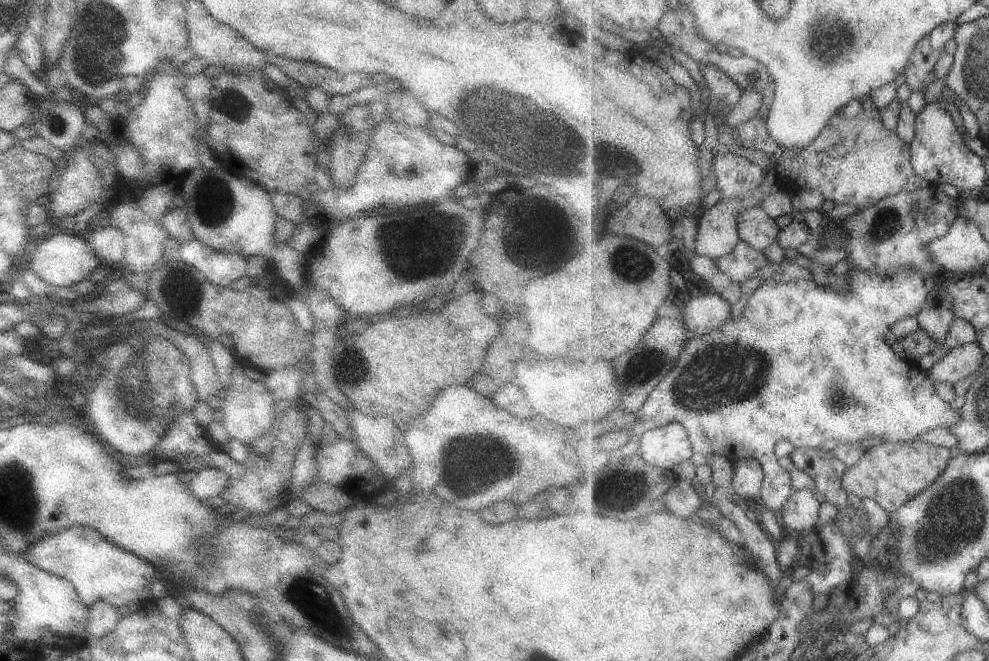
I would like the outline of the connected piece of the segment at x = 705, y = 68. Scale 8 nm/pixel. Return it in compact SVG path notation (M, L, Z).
M700 63L700 70L706 84L710 88L709 96L716 98L719 102L724 102L730 106L735 107L744 96L745 91L742 90L742 86L738 86L727 72L724 72L720 67L717 67L714 63L706 65Z

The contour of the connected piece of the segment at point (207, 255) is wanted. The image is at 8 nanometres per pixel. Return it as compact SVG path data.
M196 238L180 245L180 258L226 289L232 289L242 276L249 276L246 257L214 250Z

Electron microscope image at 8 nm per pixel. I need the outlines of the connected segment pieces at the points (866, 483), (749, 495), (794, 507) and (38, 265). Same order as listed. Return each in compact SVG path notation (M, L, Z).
M922 440L882 442L846 471L842 484L846 492L856 495L860 501L874 498L892 514L930 489L947 472L952 456L954 452L950 448Z
M754 458L742 459L736 464L733 482L736 494L745 501L759 501L765 485L765 470L763 464Z
M797 490L782 509L786 531L802 536L815 530L819 526L822 505L816 491Z
M61 233L48 239L35 241L31 258L25 267L31 268L39 278L42 278L49 285L74 287L81 280L88 279L90 274L103 263L89 240L84 239L84 236L79 233Z

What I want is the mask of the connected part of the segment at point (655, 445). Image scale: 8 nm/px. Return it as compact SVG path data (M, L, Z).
M673 422L644 434L636 451L650 463L668 470L691 461L695 453L692 434L681 422Z

